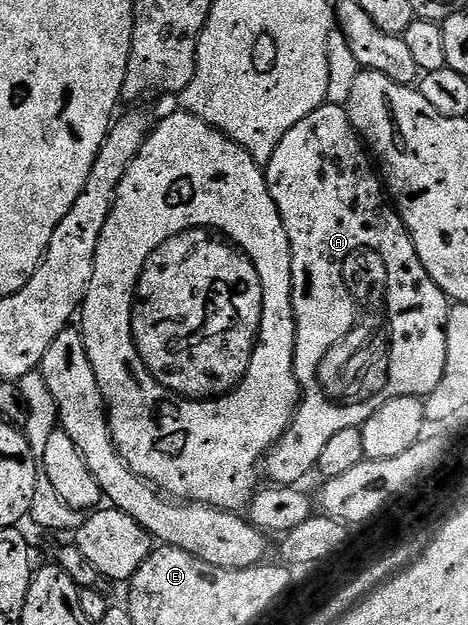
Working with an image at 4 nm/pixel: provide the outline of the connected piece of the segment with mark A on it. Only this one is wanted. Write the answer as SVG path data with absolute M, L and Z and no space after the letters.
M327 103L316 111L312 111L312 115L300 119L300 123L296 123L296 127L292 127L292 131L288 131L288 135L284 135L284 139L280 139L280 147L276 147L276 151L272 151L272 159L264 166L268 191L280 211L280 219L284 223L284 231L288 231L288 243L292 251L292 307L296 319L294 374L300 390L300 400L298 409L294 412L294 422L264 458L265 476L267 473L274 485L294 487L302 483L309 473L313 474L317 470L318 460L321 453L324 452L325 445L336 434L340 431L359 428L372 414L380 411L380 407L384 407L384 403L397 397L420 397L423 399L429 397L432 391L436 391L436 383L440 383L440 379L444 375L446 324L452 302L446 296L445 291L434 282L432 275L428 275L428 271L424 271L424 263L420 263L420 255L416 255L416 247L404 227L402 218L398 216L398 210L388 200L383 178L376 172L372 161L372 166L370 166L369 160L371 161L371 158L364 148L364 142L352 127L345 108Z

